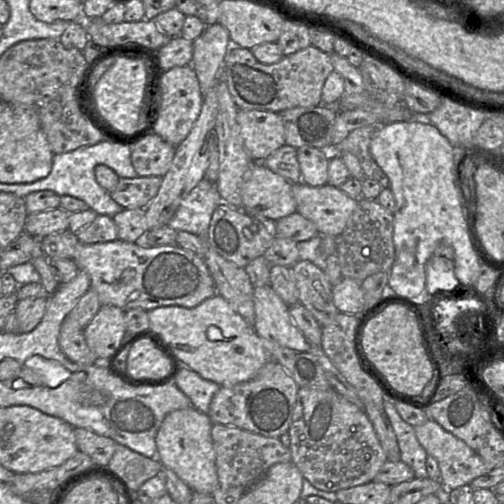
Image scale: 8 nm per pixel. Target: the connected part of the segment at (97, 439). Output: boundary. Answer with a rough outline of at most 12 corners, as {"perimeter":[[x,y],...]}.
{"perimeter":[[75,428],[79,451],[94,463],[109,464],[114,440]]}

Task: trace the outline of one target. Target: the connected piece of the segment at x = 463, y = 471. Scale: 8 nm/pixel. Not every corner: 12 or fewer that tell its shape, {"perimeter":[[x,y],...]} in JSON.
{"perimeter":[[428,419],[414,427],[433,456],[442,493],[488,473],[466,443]]}

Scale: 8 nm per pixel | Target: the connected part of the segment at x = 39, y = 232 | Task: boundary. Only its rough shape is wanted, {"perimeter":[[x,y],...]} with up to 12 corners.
{"perimeter":[[57,208],[29,214],[24,232],[42,238],[67,230],[69,213]]}

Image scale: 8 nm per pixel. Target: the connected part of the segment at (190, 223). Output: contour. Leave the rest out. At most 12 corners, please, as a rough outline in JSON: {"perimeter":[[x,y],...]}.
{"perimeter":[[203,178],[181,201],[167,226],[206,237],[222,201]]}

